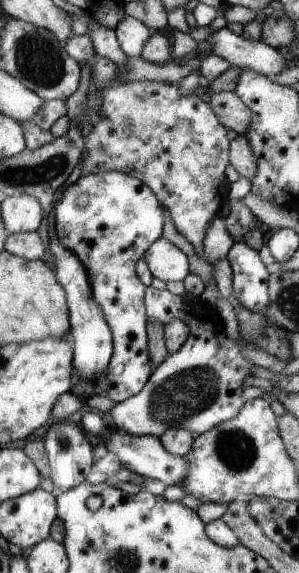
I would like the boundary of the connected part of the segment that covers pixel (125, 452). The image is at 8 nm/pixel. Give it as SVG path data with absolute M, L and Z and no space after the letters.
M89 411L86 417L81 421L81 427L90 435L92 440L104 440L107 448L113 455L116 455L120 463L126 469L148 477L150 479L158 479L165 485L184 485L186 479L186 471L188 471L188 461L186 457L174 455L164 449L160 439L150 436L133 436L129 433L118 431L108 424L105 416L96 411Z

